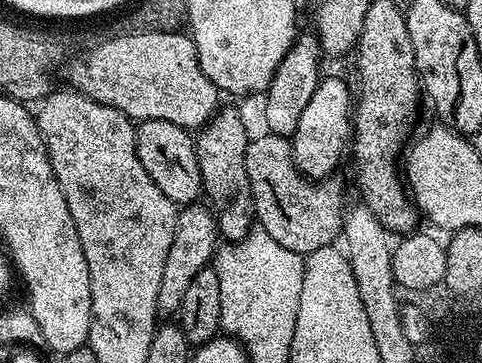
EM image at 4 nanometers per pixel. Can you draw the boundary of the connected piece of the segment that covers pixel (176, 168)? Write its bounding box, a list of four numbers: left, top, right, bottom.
[135,119,203,207]

